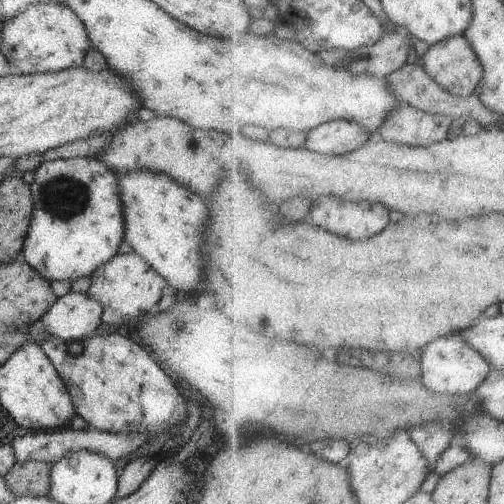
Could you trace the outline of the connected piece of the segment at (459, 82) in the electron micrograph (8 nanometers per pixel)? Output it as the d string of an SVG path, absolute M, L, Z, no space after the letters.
M466 34L452 36L449 40L442 40L441 43L431 45L424 57L425 68L428 74L434 78L440 86L456 96L468 98L475 94L482 80L485 79L485 65L482 58L478 56L478 50L469 40Z

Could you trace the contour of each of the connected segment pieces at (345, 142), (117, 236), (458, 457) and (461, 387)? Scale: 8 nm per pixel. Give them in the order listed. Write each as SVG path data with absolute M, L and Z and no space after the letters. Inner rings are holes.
M332 120L309 134L306 149L330 156L350 154L373 139L373 133L354 120Z
M98 158L43 161L30 185L34 210L22 253L25 263L44 280L73 283L91 274L118 253L124 239L124 218L116 175Z
M450 446L444 454L441 454L440 460L438 460L435 470L430 473L423 490L427 493L434 493L446 474L464 466L464 464L474 462L474 458L477 456L469 447Z
M462 331L442 337L427 345L422 354L422 375L425 385L438 394L474 394L489 379L495 369L486 356L466 340Z

